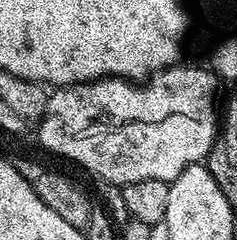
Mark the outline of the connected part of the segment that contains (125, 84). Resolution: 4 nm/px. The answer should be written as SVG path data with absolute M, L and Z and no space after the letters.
M168 66L141 83L123 77L104 77L59 86L49 94L36 136L50 152L84 167L115 187L145 179L171 183L186 167L203 162L211 154L218 136L216 75L207 68L182 66Z

